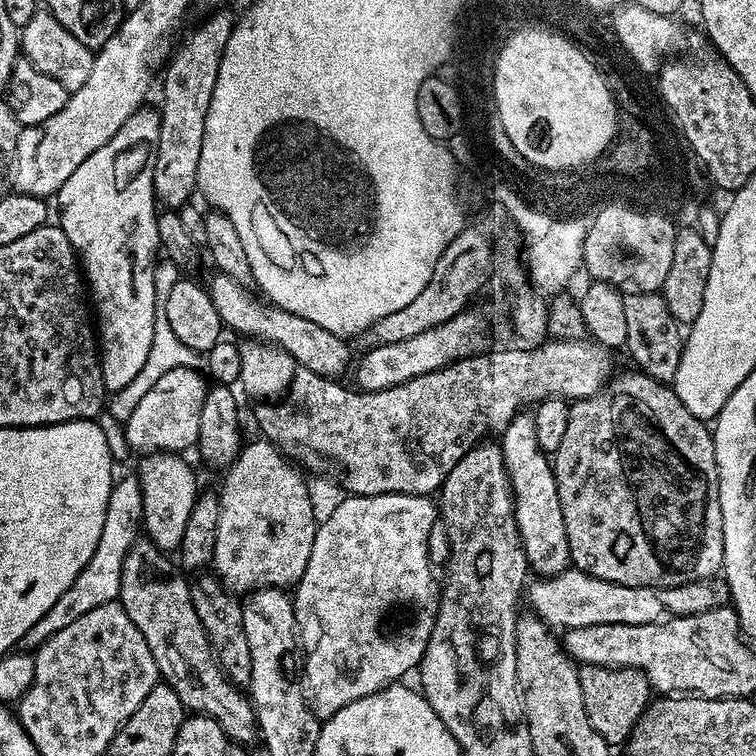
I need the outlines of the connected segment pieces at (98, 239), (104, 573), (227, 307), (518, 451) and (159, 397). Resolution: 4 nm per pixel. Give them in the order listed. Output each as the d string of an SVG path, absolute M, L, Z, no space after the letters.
M142 106L66 182L56 193L55 203L60 203L58 227L70 238L70 246L82 261L86 288L94 305L94 320L98 325L98 355L105 393L126 390L131 380L142 370L150 355L150 342L154 342L154 310L156 309L156 254L160 248L158 226L158 201L154 194L154 162L158 150L160 113L155 107Z
M135 475L128 476L125 480L117 479L113 483L110 502L106 506L106 522L102 526L102 538L98 538L98 546L94 546L94 554L90 558L90 562L86 562L84 569L78 574L78 578L74 578L70 590L66 590L66 594L62 594L62 598L58 598L58 602L54 602L54 606L50 606L50 610L46 610L46 614L42 618L38 618L38 622L34 622L34 626L30 626L30 630L24 635L23 643L25 645L39 646L44 644L51 636L58 634L58 630L63 630L66 626L70 626L70 622L82 618L82 614L94 610L94 606L102 606L119 597L120 583L122 582L122 562L126 558L130 546L135 544L138 539L136 528L138 532L138 525L144 514L142 510L143 497L139 479Z
M216 272L213 277L212 281L207 281L206 287L214 302L214 310L218 310L218 318L225 329L233 328L237 332L235 335L240 338L277 344L299 364L306 366L306 370L314 370L314 374L319 376L340 378L347 368L349 371L354 355L348 349L349 341L345 337L330 334L330 330L322 330L322 326L310 322L310 318L290 314L271 302L265 302L255 291L247 292L244 289L247 287L241 281L230 278L224 272Z
M521 410L518 415L499 433L498 443L504 455L504 465L512 483L512 499L516 502L516 525L526 550L528 567L536 574L555 574L570 567L572 555L566 538L566 522L562 518L562 506L558 500L556 473L552 471L552 461L538 446L536 418L531 411Z
M179 368L178 370L169 370L165 376L158 378L154 386L150 386L149 392L144 395L142 402L134 406L134 414L123 421L124 440L139 454L151 454L154 452L171 452L173 454L183 453L183 448L188 448L199 441L198 426L202 422L202 402L206 398L209 385L204 384L205 377L194 368Z

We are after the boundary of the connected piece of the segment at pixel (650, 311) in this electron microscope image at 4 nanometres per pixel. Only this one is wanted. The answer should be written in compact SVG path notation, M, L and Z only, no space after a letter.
M629 291L624 297L626 306L626 352L632 355L637 369L650 378L661 382L671 382L678 374L678 362L682 358L684 336L682 326L670 314L660 292Z

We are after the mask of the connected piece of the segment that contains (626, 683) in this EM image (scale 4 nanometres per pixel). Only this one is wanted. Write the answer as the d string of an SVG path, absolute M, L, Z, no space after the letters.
M586 664L580 668L580 685L590 726L594 726L594 730L598 730L598 734L602 734L610 746L627 745L634 726L654 696L654 689L645 676L637 668L607 668Z

